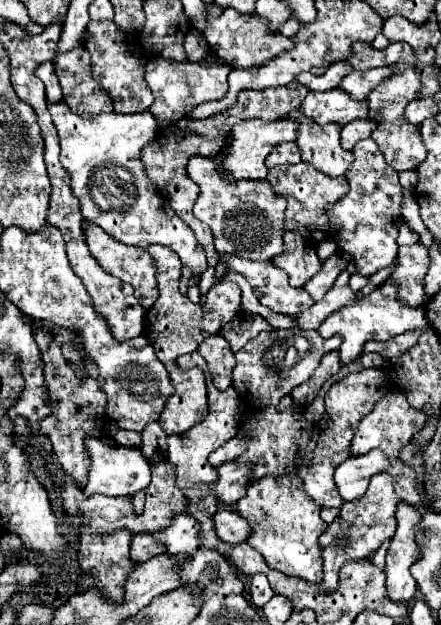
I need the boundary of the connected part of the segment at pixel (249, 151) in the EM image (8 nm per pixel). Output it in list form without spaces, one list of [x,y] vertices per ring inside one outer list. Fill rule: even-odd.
[[[290,118],[276,120],[276,122],[264,122],[264,120],[238,122],[232,130],[232,140],[228,142],[228,148],[220,160],[220,166],[232,174],[232,180],[244,180],[244,178],[266,180],[268,168],[264,160],[272,152],[272,148],[280,142],[296,142],[296,122],[292,122]]]

